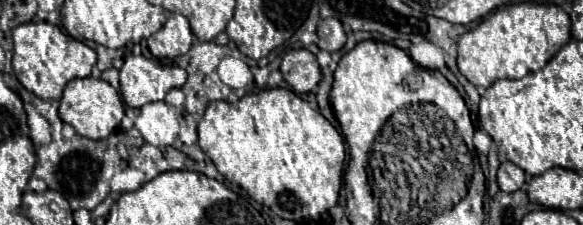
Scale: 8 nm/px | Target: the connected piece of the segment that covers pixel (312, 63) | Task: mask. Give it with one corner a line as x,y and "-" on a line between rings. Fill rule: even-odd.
306,48
290,50
282,58
280,72
282,72
284,80
288,82
288,86
298,94
312,92
318,86
318,82
322,80
320,66
318,66
314,54
310,54

